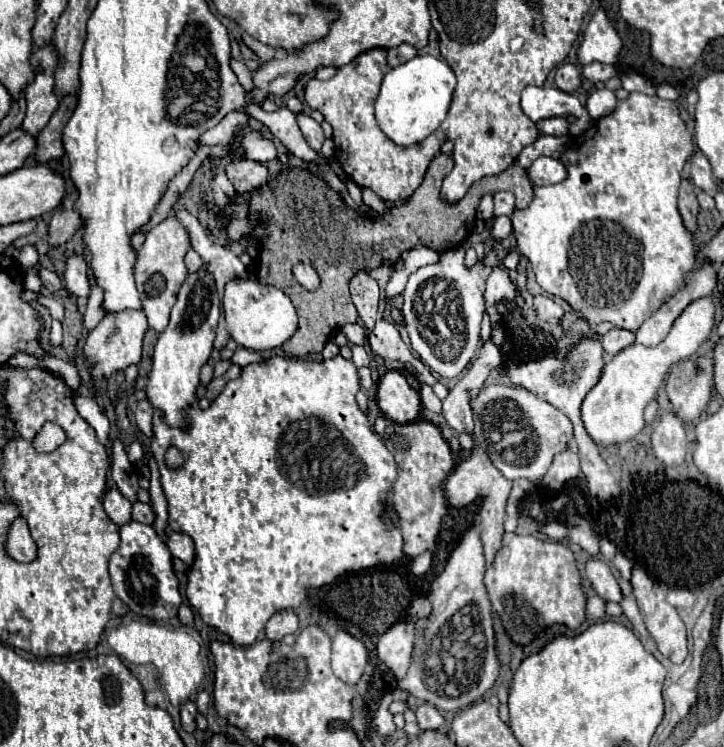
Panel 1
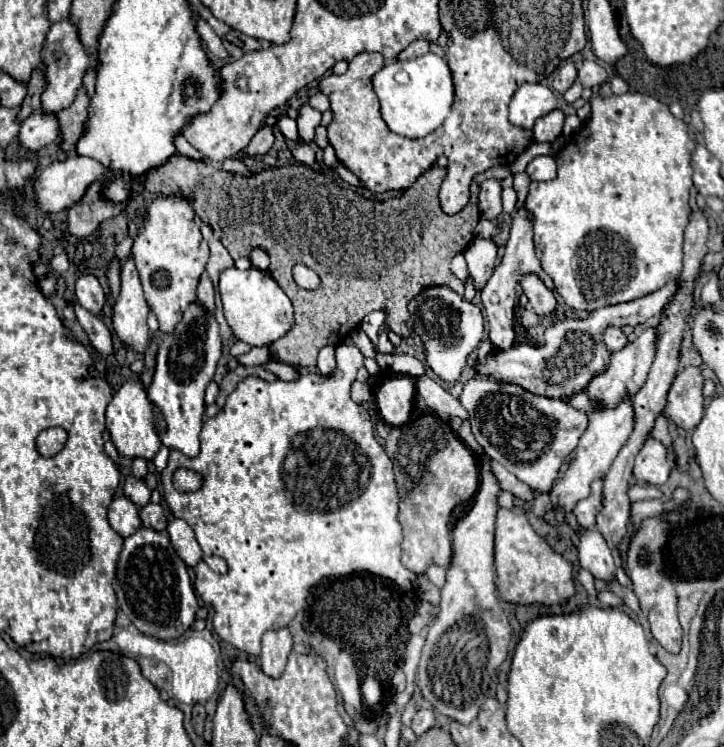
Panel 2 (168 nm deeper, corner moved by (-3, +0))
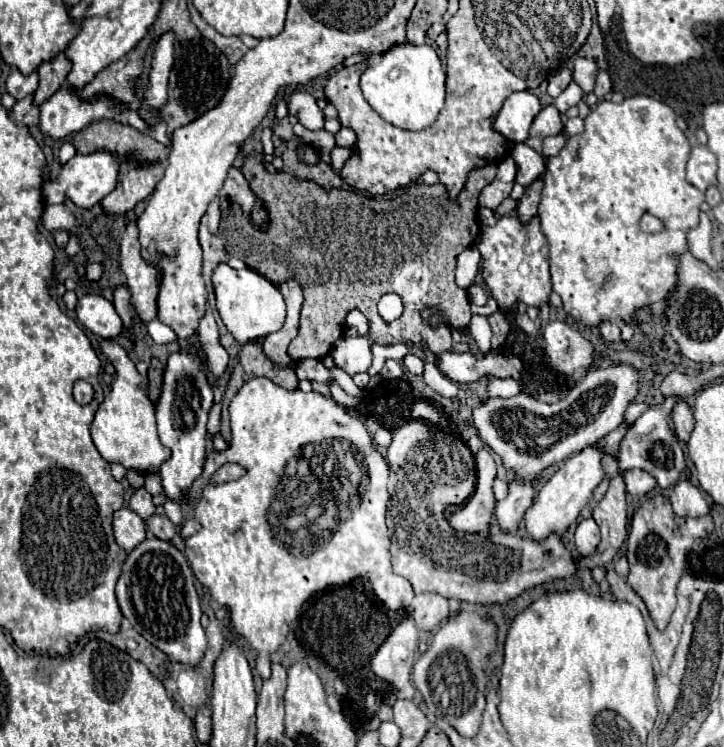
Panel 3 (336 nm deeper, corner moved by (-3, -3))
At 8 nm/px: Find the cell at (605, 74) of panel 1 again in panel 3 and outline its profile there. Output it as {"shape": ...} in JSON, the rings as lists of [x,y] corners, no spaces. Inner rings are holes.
{"shape":[[[578,57],[574,61],[574,81],[582,87],[584,93],[590,93],[594,89],[596,77],[598,77],[598,65],[592,59]]]}

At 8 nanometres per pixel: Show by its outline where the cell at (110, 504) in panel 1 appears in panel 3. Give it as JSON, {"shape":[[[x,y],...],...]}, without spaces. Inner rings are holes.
{"shape":[[[122,507],[114,513],[112,529],[114,529],[116,543],[124,551],[132,551],[132,547],[136,547],[136,543],[142,543],[146,539],[144,519],[140,519],[130,507]]]}

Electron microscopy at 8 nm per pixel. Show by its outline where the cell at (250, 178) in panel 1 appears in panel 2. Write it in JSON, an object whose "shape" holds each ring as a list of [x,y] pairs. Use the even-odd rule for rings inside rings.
{"shape":[[[230,158],[230,160],[224,160],[224,164],[222,164],[222,170],[226,170],[226,172],[232,172],[232,174],[242,174],[242,176],[248,176],[248,168],[240,162],[240,160],[236,160],[236,158]]]}

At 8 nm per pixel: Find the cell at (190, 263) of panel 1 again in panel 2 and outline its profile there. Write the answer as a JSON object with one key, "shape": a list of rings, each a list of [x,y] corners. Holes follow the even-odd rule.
{"shape":[[[202,274],[200,284],[198,284],[198,302],[202,304],[202,308],[206,312],[214,314],[214,288],[212,288],[212,282],[206,274]]]}

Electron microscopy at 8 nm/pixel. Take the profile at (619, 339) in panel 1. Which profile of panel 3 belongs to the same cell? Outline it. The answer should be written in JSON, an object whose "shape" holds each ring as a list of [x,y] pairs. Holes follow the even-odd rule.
{"shape":[[[604,321],[604,323],[600,323],[600,335],[604,337],[604,341],[608,341],[608,343],[622,343],[622,337],[620,337],[620,327],[616,325],[616,323],[612,323],[612,321]]]}

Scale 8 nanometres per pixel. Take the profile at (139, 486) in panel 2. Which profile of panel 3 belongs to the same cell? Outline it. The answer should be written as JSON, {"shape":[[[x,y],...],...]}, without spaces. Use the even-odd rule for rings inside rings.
{"shape":[[[140,487],[140,489],[136,489],[134,493],[132,493],[132,497],[130,497],[130,509],[132,511],[136,511],[142,519],[148,519],[152,513],[154,513],[154,503],[152,503],[152,495],[144,489],[144,487]]]}

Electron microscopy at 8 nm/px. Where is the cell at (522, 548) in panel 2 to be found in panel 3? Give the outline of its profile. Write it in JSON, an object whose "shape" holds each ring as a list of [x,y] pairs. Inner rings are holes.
{"shape":[[[512,481],[508,497],[496,503],[496,521],[500,529],[506,533],[516,533],[520,521],[524,519],[524,513],[532,507],[532,499],[534,499],[532,483]]]}

